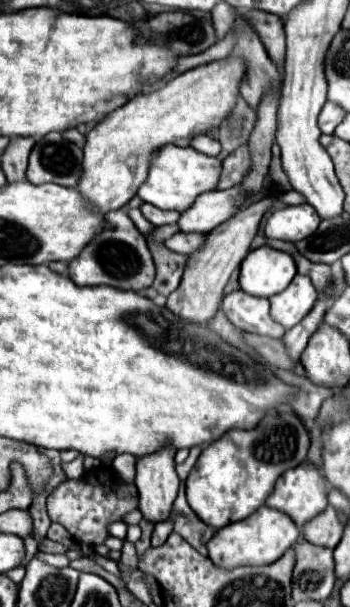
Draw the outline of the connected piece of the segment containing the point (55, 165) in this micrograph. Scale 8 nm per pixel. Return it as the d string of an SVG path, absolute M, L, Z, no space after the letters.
M39 141L29 155L27 179L35 185L57 183L63 187L75 187L81 177L81 161L83 161L83 151L75 143Z

